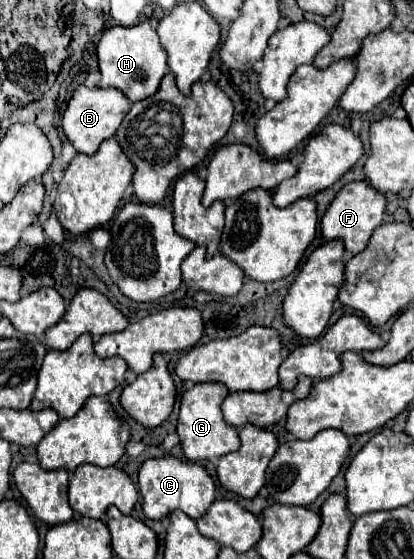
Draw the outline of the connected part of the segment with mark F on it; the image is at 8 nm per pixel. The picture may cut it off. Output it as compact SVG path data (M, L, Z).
M366 180L344 184L340 188L340 192L336 194L336 198L332 200L332 204L328 206L328 210L324 212L324 216L322 216L322 222L320 222L322 238L324 240L342 240L344 250L348 254L358 254L368 244L368 238L370 238L372 230L382 224L384 208L386 208L384 194L380 194L378 190L368 186Z

